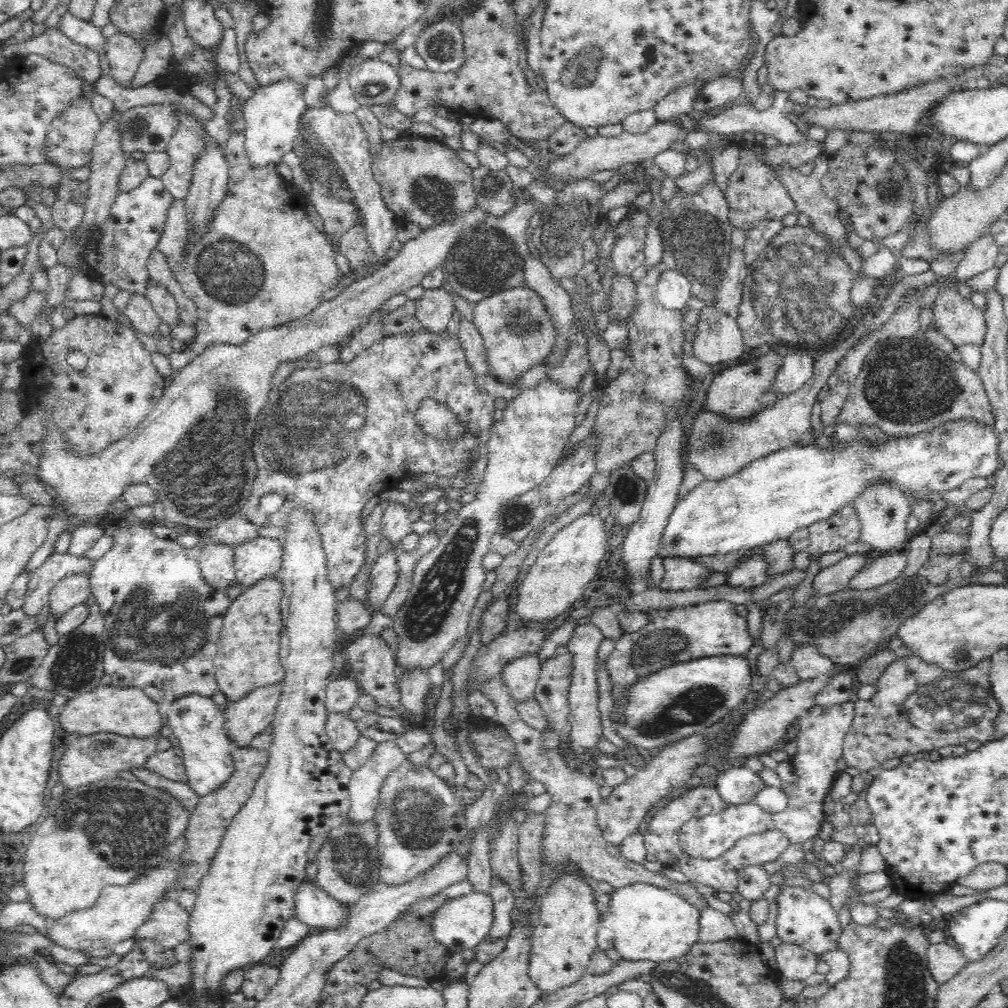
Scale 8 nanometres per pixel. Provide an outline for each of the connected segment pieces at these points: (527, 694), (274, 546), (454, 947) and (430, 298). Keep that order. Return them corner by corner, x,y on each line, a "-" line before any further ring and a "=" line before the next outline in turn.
525,654
511,660
502,667
500,673
514,701
524,702
528,698
535,698
535,688
541,673
541,661
537,654
=
258,537
234,546
236,579
248,588
264,578
277,578
282,569
282,541
=
471,891
446,901
433,916
434,938
452,953
475,949
487,937
494,920
493,898
485,892
=
447,286
425,289
423,295
416,299
412,305
421,326
432,333
446,331
455,310
454,298
451,289

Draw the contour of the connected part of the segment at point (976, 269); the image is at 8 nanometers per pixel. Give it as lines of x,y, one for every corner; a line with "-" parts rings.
984,234
980,240
965,250
964,258
959,262
956,269
956,278
959,282
965,282
972,276
978,276
986,270
994,267
999,246
992,234

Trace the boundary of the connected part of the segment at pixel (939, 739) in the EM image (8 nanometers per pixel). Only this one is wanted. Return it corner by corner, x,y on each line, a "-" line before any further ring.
914,655
891,662
883,670
880,680
874,684
876,694
870,700
855,699
855,718
843,742
843,759
847,766
857,768
860,773
875,772
890,758
926,750
937,751
942,746
964,746
972,740
978,740
980,744
996,740
994,722
1001,707
992,694
990,670
991,659
981,660
976,666
960,674
947,673
938,665
925,663

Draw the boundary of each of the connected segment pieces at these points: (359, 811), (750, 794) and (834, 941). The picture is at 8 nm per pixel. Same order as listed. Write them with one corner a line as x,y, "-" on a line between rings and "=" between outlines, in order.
389,740
379,742
370,758
352,773
349,784
350,812
352,821
372,820
380,802
380,788
388,774
400,768
407,760
407,754
=
743,766
720,772
714,787
729,805
739,805
754,801
765,785
760,773
=
798,886
782,887
777,898
778,915
776,916
777,936
788,944
796,944
815,952
824,954
839,948
839,938
843,929
839,923
838,913
833,909
830,900
820,897
813,889

